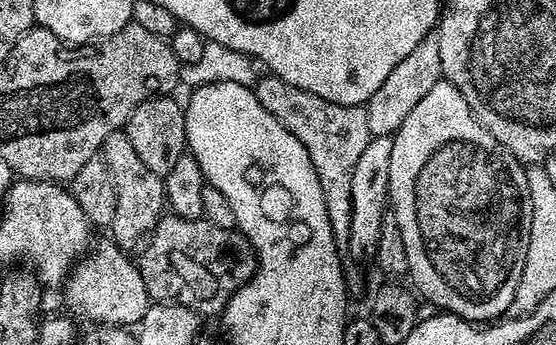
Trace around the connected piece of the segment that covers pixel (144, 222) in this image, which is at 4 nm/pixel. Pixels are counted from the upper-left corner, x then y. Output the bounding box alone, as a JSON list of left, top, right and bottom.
[101,131,167,253]

